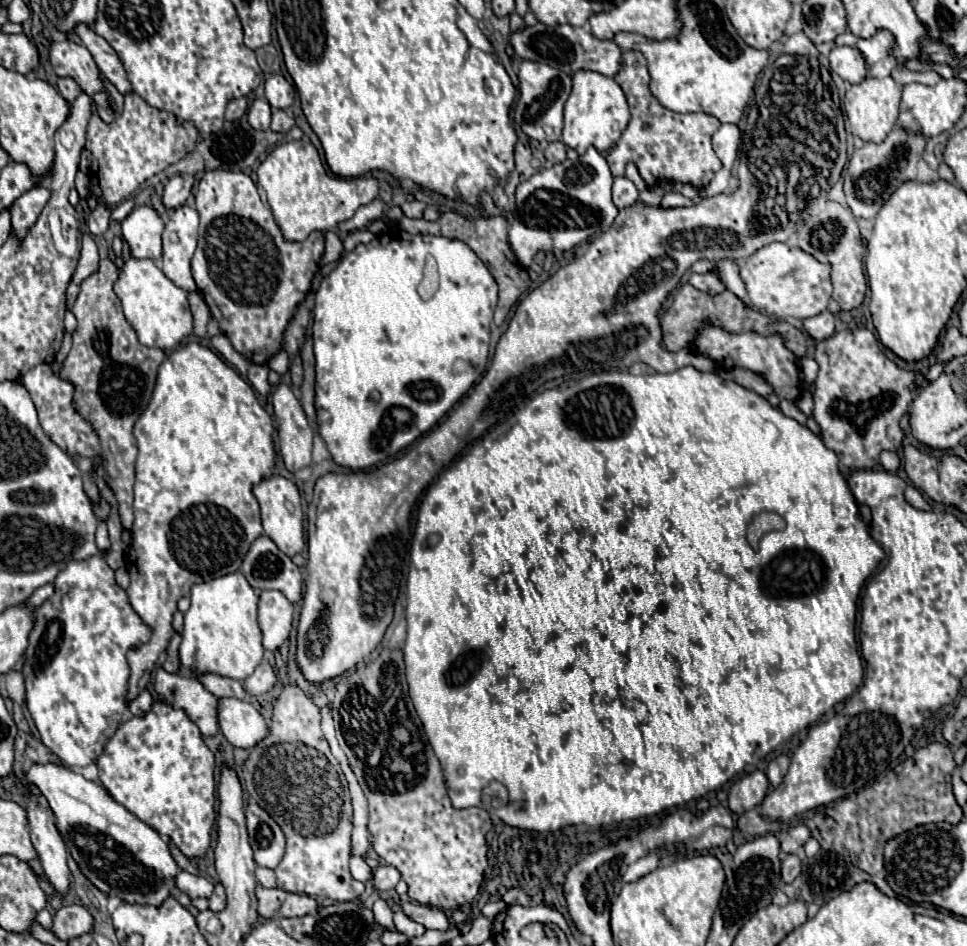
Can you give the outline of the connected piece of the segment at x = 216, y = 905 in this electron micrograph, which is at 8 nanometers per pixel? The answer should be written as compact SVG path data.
M215 884L215 890L213 890L211 898L209 898L209 908L213 912L221 912L225 908L225 890L223 890L221 884Z

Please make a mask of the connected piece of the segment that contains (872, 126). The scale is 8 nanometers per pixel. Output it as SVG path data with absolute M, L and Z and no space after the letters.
M891 56L874 64L870 68L871 75L883 78L865 78L861 84L853 84L843 98L843 106L845 106L849 124L851 124L851 132L859 136L863 142L883 142L897 122L899 104L901 104L901 86L890 76L895 64L896 61Z

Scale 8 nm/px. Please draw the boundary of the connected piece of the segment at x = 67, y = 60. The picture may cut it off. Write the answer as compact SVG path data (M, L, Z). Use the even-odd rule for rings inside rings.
M57 40L49 46L49 60L57 76L73 78L101 108L109 110L109 92L99 80L99 68L85 46L75 40Z

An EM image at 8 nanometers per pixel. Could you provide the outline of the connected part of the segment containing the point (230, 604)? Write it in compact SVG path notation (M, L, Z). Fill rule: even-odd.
M241 572L225 574L191 588L191 606L183 620L183 642L179 658L185 670L195 674L215 672L235 680L245 680L263 660L261 628L257 624L257 594Z

